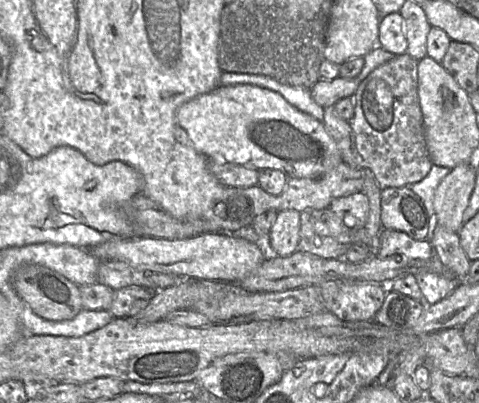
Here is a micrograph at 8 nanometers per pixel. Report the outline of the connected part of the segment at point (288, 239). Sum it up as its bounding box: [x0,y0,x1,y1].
[269,210,300,256]

